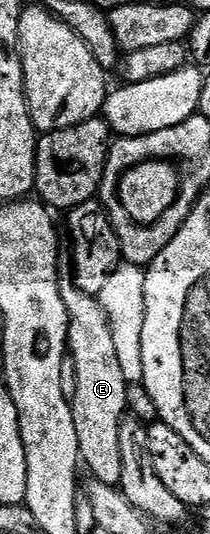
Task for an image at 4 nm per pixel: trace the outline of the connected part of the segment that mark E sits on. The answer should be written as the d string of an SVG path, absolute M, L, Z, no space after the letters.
M74 279L59 281L59 293L67 307L67 347L75 373L75 392L70 396L73 426L77 426L80 461L94 479L118 486L121 482L121 422L128 415L128 382L121 374L109 318L96 297L82 292Z

